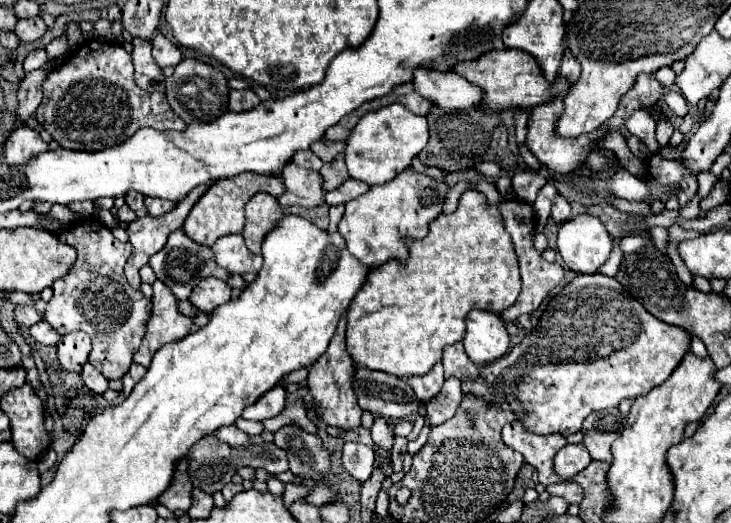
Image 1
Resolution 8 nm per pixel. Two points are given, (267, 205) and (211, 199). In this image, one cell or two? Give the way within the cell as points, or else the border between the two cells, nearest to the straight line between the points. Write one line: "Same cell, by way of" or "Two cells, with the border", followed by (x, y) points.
Two cells, with the border (242, 233), (245, 226), (245, 207), (246, 204), (252, 199), (252, 196), (265, 192), (271, 194), (272, 196), (274, 196), (274, 198), (278, 199)

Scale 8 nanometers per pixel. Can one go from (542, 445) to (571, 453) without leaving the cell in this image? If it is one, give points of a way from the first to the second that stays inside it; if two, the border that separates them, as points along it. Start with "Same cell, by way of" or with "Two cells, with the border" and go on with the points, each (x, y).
Two cells, with the border (564, 480), (559, 474), (556, 474), (554, 468), (554, 458), (555, 455), (558, 453), (558, 450), (561, 450), (565, 446), (566, 442)

